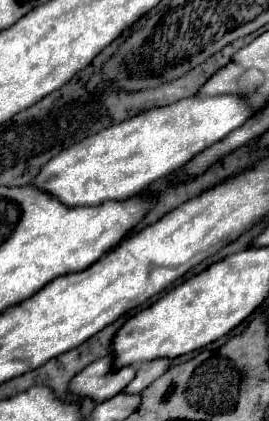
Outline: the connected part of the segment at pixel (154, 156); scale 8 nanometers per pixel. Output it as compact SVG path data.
M229 94L215 98L191 96L171 106L151 108L65 148L39 170L31 186L55 196L65 206L99 206L107 200L121 202L175 172L197 152L223 140L251 116L253 110L245 98Z

